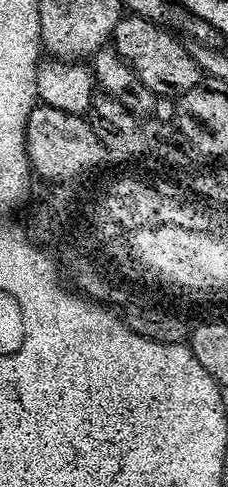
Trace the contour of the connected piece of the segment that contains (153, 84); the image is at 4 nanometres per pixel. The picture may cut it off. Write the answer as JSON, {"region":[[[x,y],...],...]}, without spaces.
{"region":[[[124,16],[116,24],[112,35],[116,53],[140,76],[140,80],[155,96],[181,96],[187,94],[200,80],[196,60],[187,52],[185,45],[171,31],[152,24],[140,16]]]}

